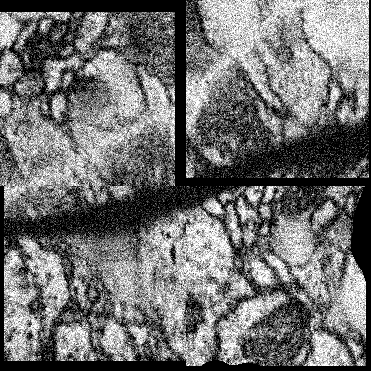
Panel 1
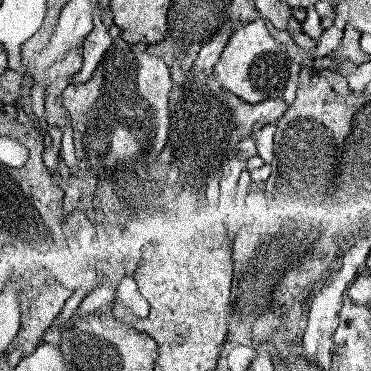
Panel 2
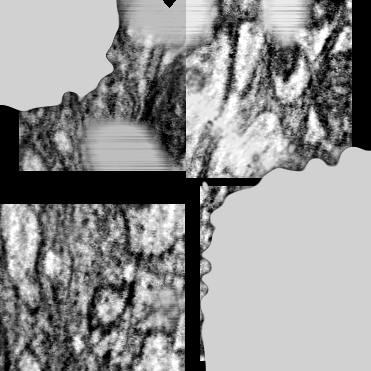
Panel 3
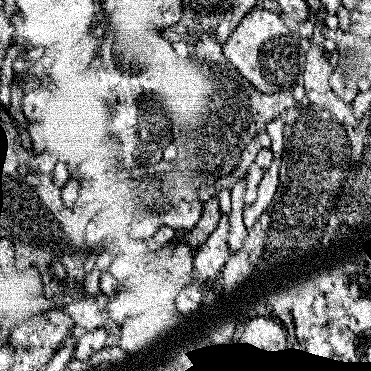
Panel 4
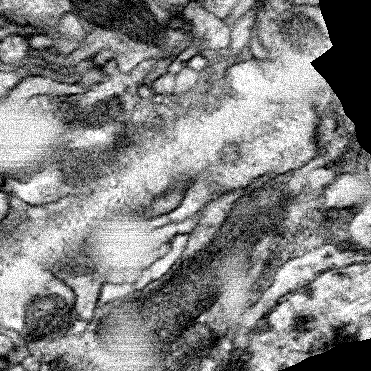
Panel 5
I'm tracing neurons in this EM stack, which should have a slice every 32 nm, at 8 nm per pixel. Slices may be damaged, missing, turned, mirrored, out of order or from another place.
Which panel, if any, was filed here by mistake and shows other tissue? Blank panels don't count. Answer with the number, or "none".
3

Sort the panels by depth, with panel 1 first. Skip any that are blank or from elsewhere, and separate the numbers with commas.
1, 2, 5, 4

